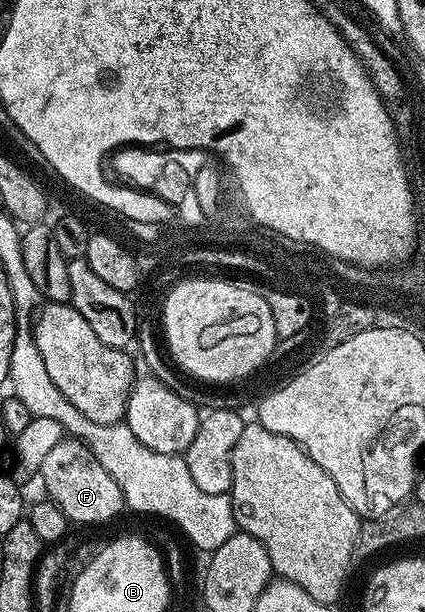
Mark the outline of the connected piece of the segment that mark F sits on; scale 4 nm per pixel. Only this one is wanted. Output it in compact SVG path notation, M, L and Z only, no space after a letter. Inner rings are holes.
M64 436L59 443L45 455L44 463L38 470L38 477L43 477L43 486L47 489L46 497L61 512L65 512L68 523L80 522L83 526L99 526L102 522L111 522L122 510L125 510L123 493L117 488L117 480L105 472L101 460L97 460L91 447L78 438Z

